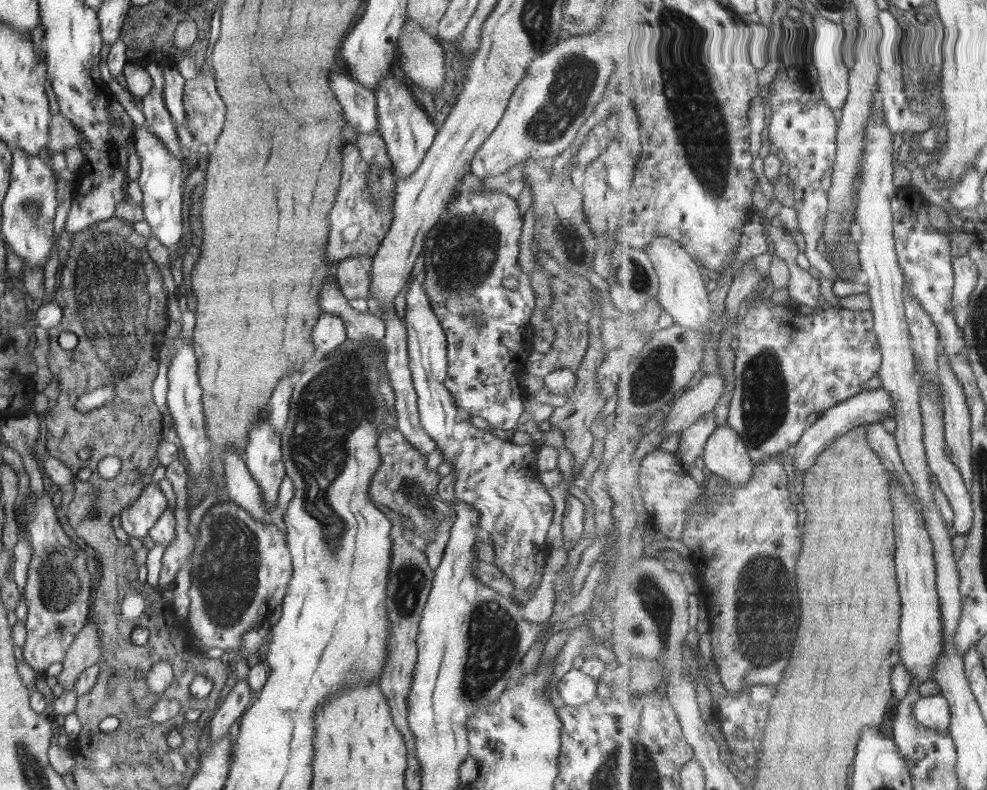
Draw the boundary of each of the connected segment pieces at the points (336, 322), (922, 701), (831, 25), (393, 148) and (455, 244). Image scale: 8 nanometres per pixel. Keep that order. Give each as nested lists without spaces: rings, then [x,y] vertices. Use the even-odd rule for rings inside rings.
[[[322,313],[312,329],[315,352],[334,352],[347,339],[345,320],[336,313]]]
[[[946,695],[920,697],[914,705],[914,714],[930,728],[951,734],[954,713],[952,703]]]
[[[814,12],[813,18],[817,31],[817,37],[813,46],[813,57],[822,78],[824,96],[832,108],[843,110],[851,95],[851,69],[846,64],[848,32],[846,32],[846,28],[842,24],[826,18],[825,14]]]
[[[390,70],[388,76],[380,80],[375,94],[379,124],[378,133],[383,138],[388,158],[390,158],[392,166],[395,167],[394,174],[397,179],[409,177],[415,168],[422,164],[422,160],[432,146],[437,133],[430,116],[416,101],[416,96],[412,94],[410,89],[404,79],[398,78],[398,74]]]
[[[472,172],[464,176],[461,183],[455,188],[458,199],[456,199],[456,202],[450,207],[448,212],[445,211],[441,215],[438,224],[434,226],[434,230],[428,234],[426,239],[425,279],[423,280],[423,288],[447,336],[448,370],[445,380],[446,388],[452,393],[456,404],[465,411],[468,411],[471,416],[477,414],[480,418],[484,418],[491,427],[500,428],[500,430],[510,430],[514,429],[516,427],[516,422],[520,420],[520,416],[522,416],[524,410],[523,401],[526,400],[526,396],[529,396],[522,378],[530,371],[531,362],[534,357],[531,348],[535,345],[537,333],[530,323],[529,318],[535,308],[535,297],[534,291],[532,291],[532,287],[530,286],[530,277],[522,271],[518,263],[518,251],[520,250],[519,240],[520,234],[522,234],[522,224],[524,224],[524,221],[523,216],[520,215],[518,205],[516,204],[517,200],[513,199],[502,190],[482,190],[482,187],[480,187],[481,179],[482,178],[476,176]],[[511,276],[518,279],[516,290],[508,290],[508,288],[502,285],[502,280],[504,280],[504,278],[510,278]]]

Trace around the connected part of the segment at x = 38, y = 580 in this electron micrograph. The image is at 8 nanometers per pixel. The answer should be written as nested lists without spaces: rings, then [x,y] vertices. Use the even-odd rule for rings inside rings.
[[[43,488],[40,500],[36,500],[34,492],[28,489],[25,500],[17,502],[15,508],[15,520],[20,530],[22,527],[27,529],[26,538],[32,545],[32,559],[28,569],[27,583],[24,591],[24,598],[27,602],[26,620],[26,642],[23,646],[23,657],[25,662],[37,672],[46,672],[47,668],[55,662],[63,662],[69,646],[74,638],[84,629],[87,624],[88,606],[92,600],[92,576],[87,570],[86,556],[81,548],[72,543],[64,533],[58,517],[56,508],[52,505],[51,494],[46,494]]]

